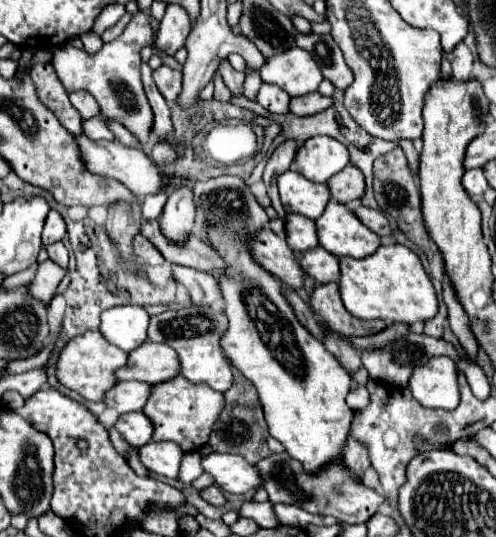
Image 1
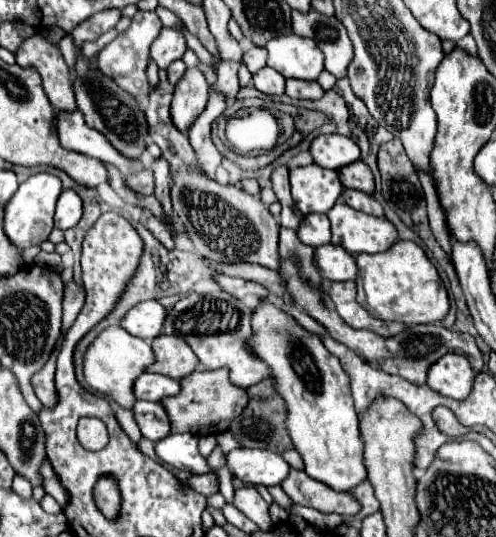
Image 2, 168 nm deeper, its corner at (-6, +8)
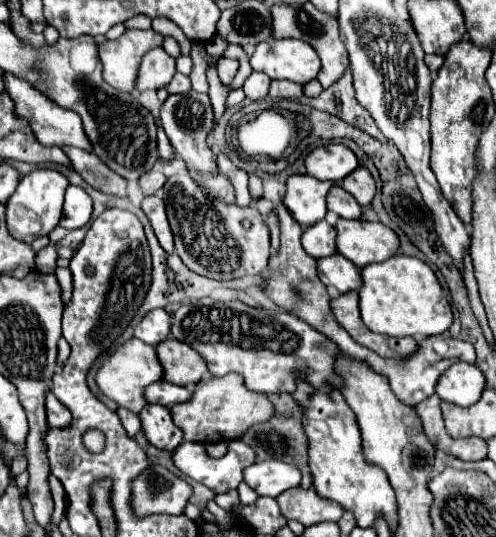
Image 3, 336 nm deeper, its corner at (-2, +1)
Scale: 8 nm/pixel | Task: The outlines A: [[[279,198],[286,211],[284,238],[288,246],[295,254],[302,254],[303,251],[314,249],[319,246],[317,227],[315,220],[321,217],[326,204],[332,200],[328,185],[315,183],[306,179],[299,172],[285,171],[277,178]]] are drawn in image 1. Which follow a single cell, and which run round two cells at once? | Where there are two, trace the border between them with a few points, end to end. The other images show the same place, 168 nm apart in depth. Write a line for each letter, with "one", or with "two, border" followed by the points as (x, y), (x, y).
A: two, border (286, 214), (289, 212), (299, 213), (314, 220)

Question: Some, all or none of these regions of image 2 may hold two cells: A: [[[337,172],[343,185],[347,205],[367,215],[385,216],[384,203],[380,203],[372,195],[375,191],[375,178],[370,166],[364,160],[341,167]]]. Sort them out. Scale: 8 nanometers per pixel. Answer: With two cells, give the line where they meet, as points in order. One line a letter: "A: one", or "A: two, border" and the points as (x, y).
A: two, border (344, 191), (352, 188), (371, 194)

